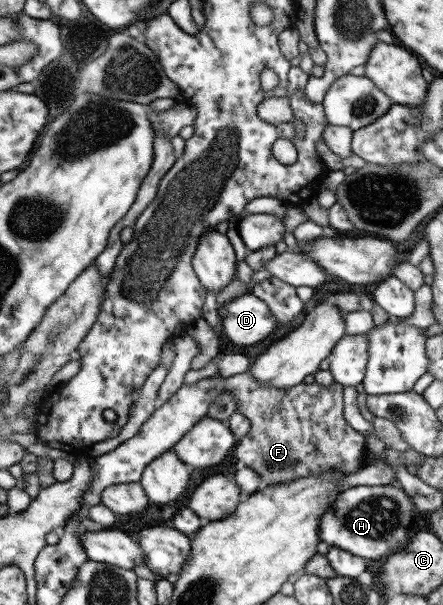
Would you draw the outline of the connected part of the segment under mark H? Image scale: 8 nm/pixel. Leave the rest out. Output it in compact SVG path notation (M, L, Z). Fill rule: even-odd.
M392 485L349 487L336 495L330 506L325 509L318 519L319 540L330 547L342 549L361 557L361 559L381 560L382 557L387 557L391 552L403 547L409 541L409 533L407 532L411 532L409 529L411 521L418 512L413 508L413 504L411 504L411 500L405 492L398 487Z

